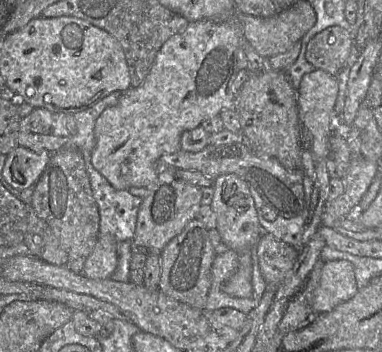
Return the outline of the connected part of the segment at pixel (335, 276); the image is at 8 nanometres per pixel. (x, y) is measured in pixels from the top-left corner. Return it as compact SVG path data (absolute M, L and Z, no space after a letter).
M347 260L325 262L319 285L311 295L311 307L317 314L327 313L351 299L358 291L354 267Z

